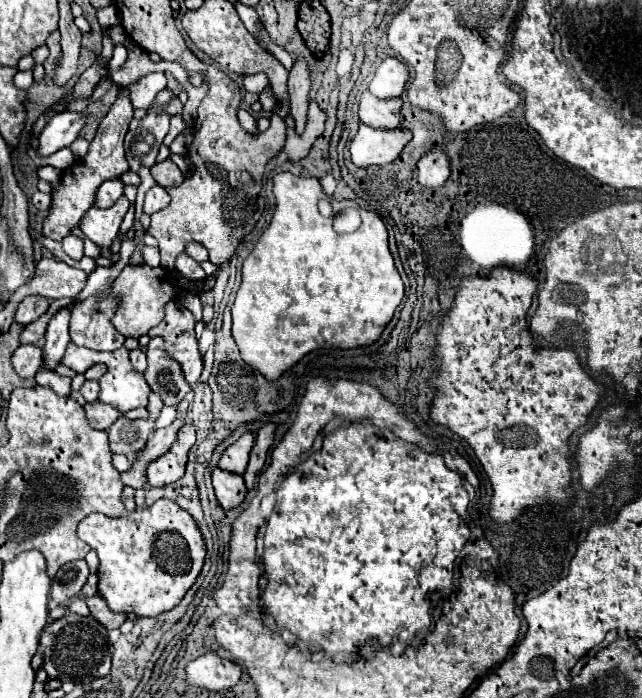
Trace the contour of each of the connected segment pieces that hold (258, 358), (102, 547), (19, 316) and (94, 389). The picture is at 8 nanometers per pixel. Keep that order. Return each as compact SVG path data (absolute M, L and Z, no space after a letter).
M280 172L280 174L274 176L274 196L276 196L276 210L274 210L272 222L268 224L264 234L258 238L254 250L248 254L248 258L242 264L242 284L240 284L240 290L236 294L234 306L232 306L232 336L234 336L234 340L240 348L240 356L248 366L262 372L268 380L278 380L288 368L292 368L304 354L308 354L312 350L318 350L318 348L324 348L324 346L356 348L356 346L362 346L362 344L376 342L380 338L384 326L392 320L392 314L394 314L394 310L398 308L398 304L402 302L402 296L404 296L404 284L402 284L402 278L400 278L400 274L394 266L394 258L392 258L390 248L388 248L388 230L386 230L382 218L376 212L358 208L360 218L362 218L360 228L356 232L350 232L350 234L338 234L332 228L334 218L324 218L318 210L318 200L328 198L324 194L324 190L320 188L318 178L306 178L306 176L294 176L290 172Z
M170 500L136 508L122 518L90 514L78 526L78 538L100 558L98 594L118 614L158 616L180 604L202 570L206 546L192 516Z
M26 296L18 308L16 308L16 314L14 314L14 322L16 324L28 324L28 322L34 322L38 320L46 310L50 308L50 302L42 296Z
M86 380L80 388L80 394L84 396L86 402L94 402L98 399L98 382L96 380Z

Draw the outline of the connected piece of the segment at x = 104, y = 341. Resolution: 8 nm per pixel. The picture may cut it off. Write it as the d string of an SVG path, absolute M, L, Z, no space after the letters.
M112 288L106 296L90 296L82 302L76 302L72 306L70 320L72 342L98 352L118 350L124 344L124 336L112 324L118 304L120 300L112 294Z

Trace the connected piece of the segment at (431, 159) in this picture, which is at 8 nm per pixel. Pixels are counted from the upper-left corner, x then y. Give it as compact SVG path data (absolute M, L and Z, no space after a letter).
M434 148L418 160L418 182L426 190L436 190L446 184L450 176L450 164L440 148Z

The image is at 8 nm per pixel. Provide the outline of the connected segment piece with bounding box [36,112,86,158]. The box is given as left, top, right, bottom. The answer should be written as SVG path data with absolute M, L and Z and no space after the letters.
M80 112L56 114L40 132L40 146L36 148L36 156L46 158L56 150L70 146L78 138L84 122L86 120Z

